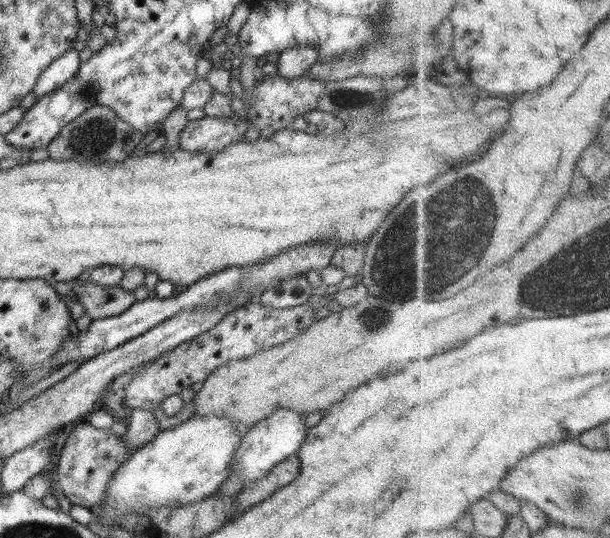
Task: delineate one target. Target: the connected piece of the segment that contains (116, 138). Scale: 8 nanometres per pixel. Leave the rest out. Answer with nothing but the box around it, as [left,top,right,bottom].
[46,105,144,164]

